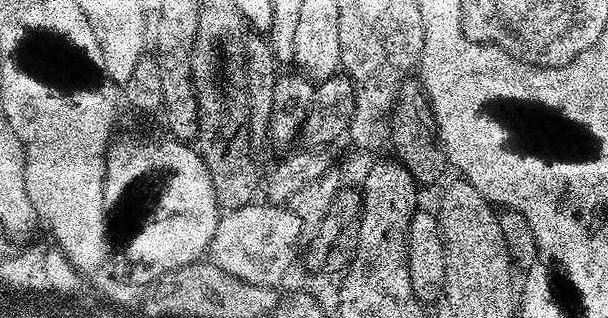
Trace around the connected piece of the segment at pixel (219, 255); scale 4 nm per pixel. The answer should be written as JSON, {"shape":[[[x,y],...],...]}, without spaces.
{"shape":[[[256,201],[220,214],[209,259],[217,265],[217,269],[225,269],[225,273],[233,273],[233,277],[241,277],[241,281],[249,281],[249,285],[278,288],[279,282],[290,273],[295,259],[297,263],[303,234],[305,228],[301,217],[297,217],[290,206],[270,206]]]}

